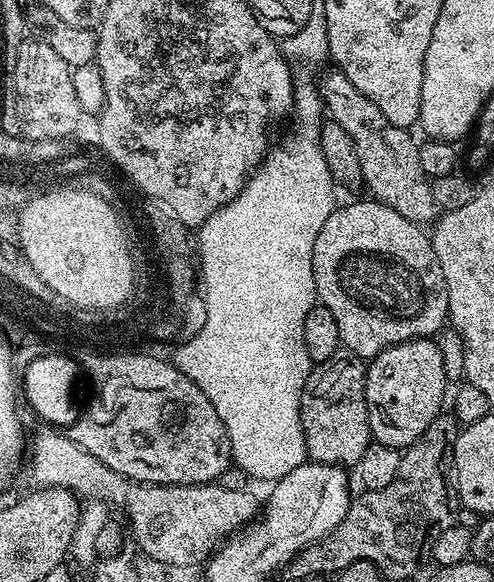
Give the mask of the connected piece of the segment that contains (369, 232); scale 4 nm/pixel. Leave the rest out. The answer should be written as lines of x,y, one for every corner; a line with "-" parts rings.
366,198
346,208
334,207
331,218
327,218
327,222
323,222
323,230
319,230
319,238
315,238
311,266
317,300
331,310
339,325
343,347
360,356
372,358
384,348
408,340
436,337
449,320
447,282
443,278
439,258
435,258
430,233
380,200

